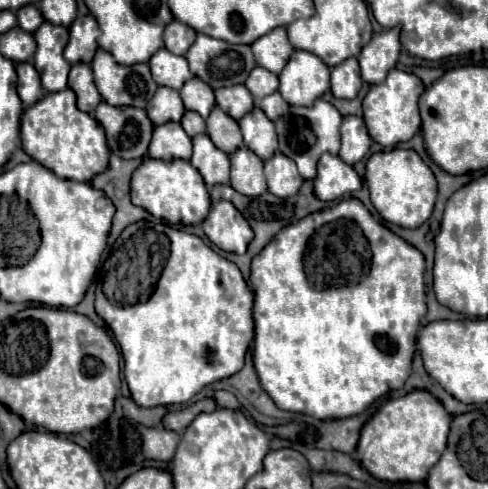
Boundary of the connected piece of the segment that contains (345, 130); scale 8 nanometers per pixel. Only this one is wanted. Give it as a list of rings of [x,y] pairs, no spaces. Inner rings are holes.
[[[344,116],[340,134],[342,134],[342,146],[340,146],[338,156],[344,162],[356,164],[358,160],[362,160],[368,154],[372,138],[360,116]]]

